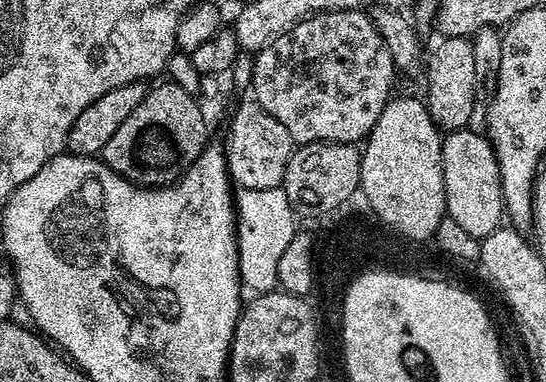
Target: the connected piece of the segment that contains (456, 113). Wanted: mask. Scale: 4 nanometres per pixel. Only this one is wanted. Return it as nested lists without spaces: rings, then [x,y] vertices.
[[[442,37],[440,39],[441,43],[434,48],[433,51],[428,51],[427,61],[423,66],[423,75],[425,74],[425,94],[423,93],[423,101],[426,106],[429,107],[429,115],[433,118],[433,122],[438,126],[442,131],[448,132],[450,130],[464,130],[470,125],[469,122],[473,118],[473,109],[477,106],[477,54],[473,51],[472,41],[469,38],[447,38]]]

